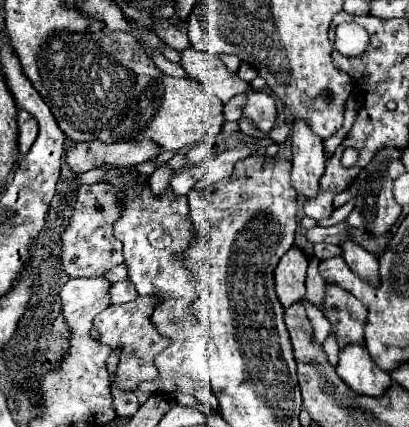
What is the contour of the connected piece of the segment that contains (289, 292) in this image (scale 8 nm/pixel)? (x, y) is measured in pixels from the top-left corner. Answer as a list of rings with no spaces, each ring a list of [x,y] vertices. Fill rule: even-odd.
[[[293,246],[275,268],[275,290],[283,306],[291,306],[305,298],[307,256],[299,246]]]

